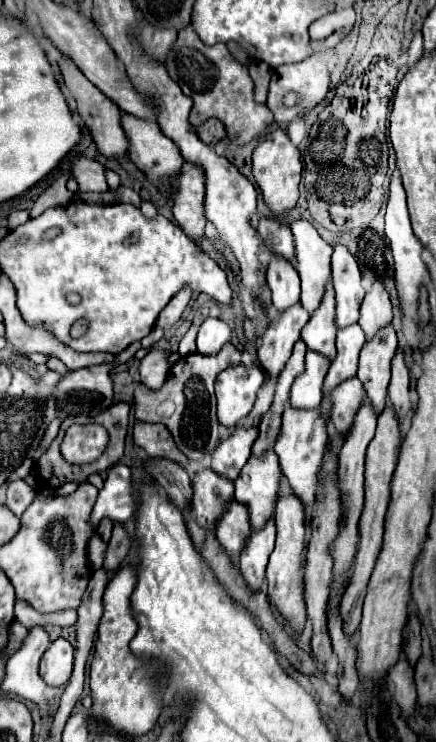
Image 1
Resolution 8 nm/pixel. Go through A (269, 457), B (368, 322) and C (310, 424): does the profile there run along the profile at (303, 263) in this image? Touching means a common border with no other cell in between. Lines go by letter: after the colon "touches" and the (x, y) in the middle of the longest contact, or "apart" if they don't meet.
A: apart
B: apart
C: apart

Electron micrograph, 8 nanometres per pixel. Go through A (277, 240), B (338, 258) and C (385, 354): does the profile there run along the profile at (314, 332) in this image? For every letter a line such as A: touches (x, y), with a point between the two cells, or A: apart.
A: apart
B: touches (335, 302)
C: apart

